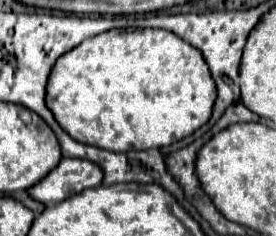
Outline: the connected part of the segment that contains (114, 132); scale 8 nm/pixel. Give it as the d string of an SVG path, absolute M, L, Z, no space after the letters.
M111 29L85 39L53 67L47 89L47 105L59 125L79 143L97 145L109 151L159 149L189 137L211 119L217 101L209 65L199 49L181 41L171 31L159 29Z

